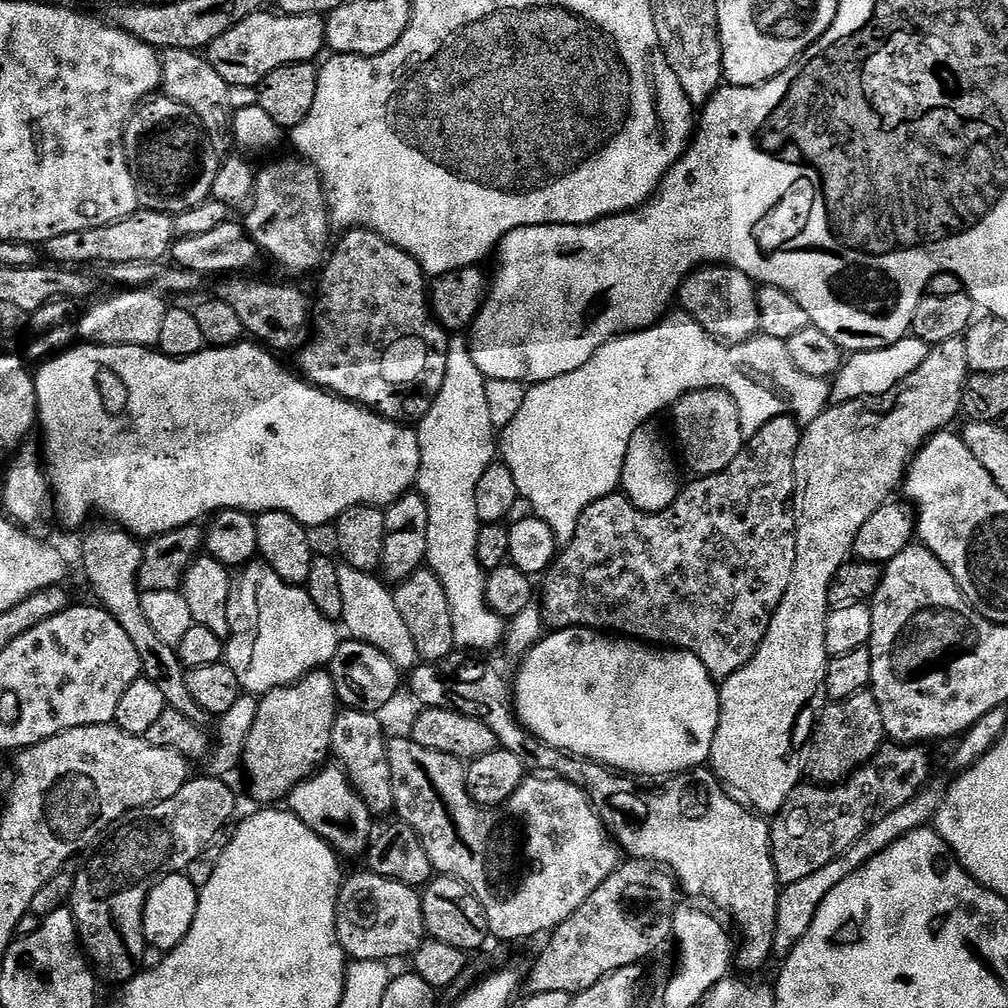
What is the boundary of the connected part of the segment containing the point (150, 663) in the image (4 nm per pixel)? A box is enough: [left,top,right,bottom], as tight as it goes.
[80,522,206,721]

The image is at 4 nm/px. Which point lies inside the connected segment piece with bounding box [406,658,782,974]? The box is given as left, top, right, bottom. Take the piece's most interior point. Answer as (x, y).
(714, 848)

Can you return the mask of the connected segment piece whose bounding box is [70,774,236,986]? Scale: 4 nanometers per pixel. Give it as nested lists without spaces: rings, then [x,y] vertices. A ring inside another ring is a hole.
[[[205,774],[199,776],[197,780],[196,777],[189,779],[182,790],[174,794],[174,798],[152,804],[149,808],[137,808],[123,822],[113,824],[83,857],[85,860],[81,862],[80,869],[75,869],[70,911],[76,919],[76,932],[80,936],[84,954],[101,981],[109,980],[115,986],[123,986],[138,975],[142,968],[140,959],[146,953],[144,907],[150,890],[163,876],[183,873],[190,862],[209,851],[216,835],[227,826],[228,819],[236,812],[236,796],[228,782],[212,779]]]

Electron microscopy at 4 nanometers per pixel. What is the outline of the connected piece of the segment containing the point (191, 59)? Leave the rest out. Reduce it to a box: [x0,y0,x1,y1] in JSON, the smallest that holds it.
[160,50,235,157]

